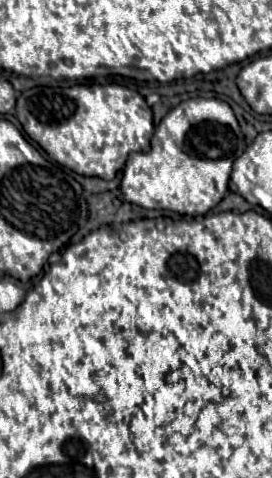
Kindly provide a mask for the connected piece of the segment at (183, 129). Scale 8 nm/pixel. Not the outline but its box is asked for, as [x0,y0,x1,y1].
[121,98,247,214]

